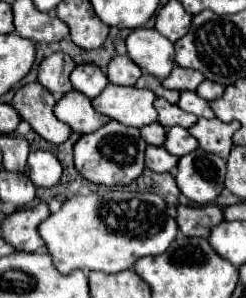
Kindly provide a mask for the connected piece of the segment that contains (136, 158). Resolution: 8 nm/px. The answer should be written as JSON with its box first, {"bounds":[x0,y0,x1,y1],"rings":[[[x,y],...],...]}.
{"bounds":[73,121,145,185],"rings":[[[109,121],[105,127],[101,127],[95,133],[81,135],[79,141],[73,147],[73,159],[79,175],[91,183],[97,185],[131,185],[145,169],[143,157],[145,157],[145,141],[139,135],[139,129],[125,127],[117,121]]]}

